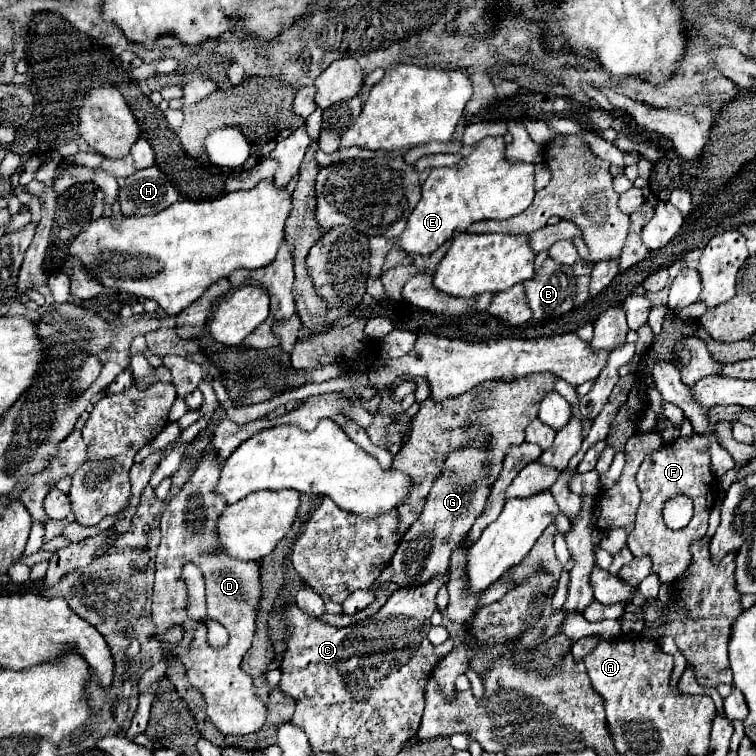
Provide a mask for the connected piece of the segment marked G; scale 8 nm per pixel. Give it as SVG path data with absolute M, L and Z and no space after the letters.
M478 442L450 452L442 476L432 486L424 510L418 520L410 526L398 544L396 554L390 560L392 582L400 588L424 586L434 578L442 578L448 572L448 554L452 546L458 546L460 540L470 532L474 520L484 512L488 498L488 484L484 482L484 462L486 456L478 450Z

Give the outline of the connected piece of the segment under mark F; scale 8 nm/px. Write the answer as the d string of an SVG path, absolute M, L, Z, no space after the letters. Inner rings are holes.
M690 434L686 438L676 438L674 442L668 442L662 450L650 454L638 474L638 488L642 492L640 508L634 520L634 526L628 530L628 542L626 546L634 556L650 556L654 564L654 572L660 576L660 582L670 584L676 576L680 576L688 562L690 552L688 546L692 540L700 538L708 530L708 514L710 508L716 504L718 496L718 480L714 478L710 470L710 454L708 454L708 440L700 434ZM686 494L694 502L694 516L690 524L682 530L670 530L662 528L662 506L670 496Z

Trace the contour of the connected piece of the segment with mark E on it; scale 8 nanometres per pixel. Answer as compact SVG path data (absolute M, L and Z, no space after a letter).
M486 136L478 142L476 150L464 158L456 168L434 168L422 186L422 196L418 206L412 210L406 230L398 238L398 248L406 254L430 254L440 244L452 238L454 232L466 230L470 224L480 220L508 220L524 212L534 198L534 166L524 162L508 162L504 158L504 138Z

